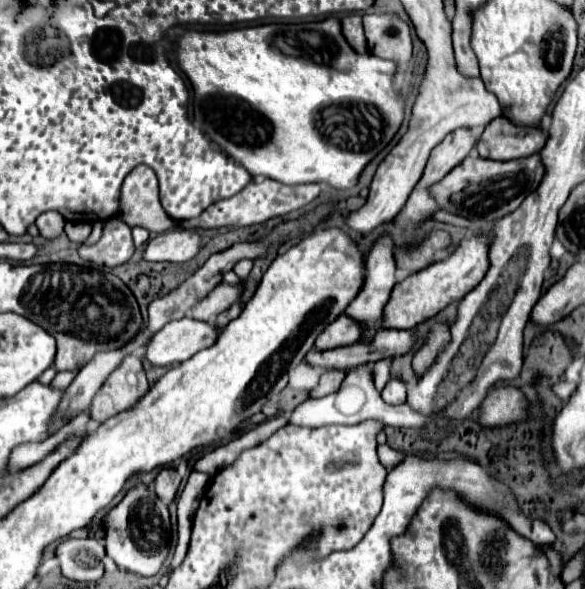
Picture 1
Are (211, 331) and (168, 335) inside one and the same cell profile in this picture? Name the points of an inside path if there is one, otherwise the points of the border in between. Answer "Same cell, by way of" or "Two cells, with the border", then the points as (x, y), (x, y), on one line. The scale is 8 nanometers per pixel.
Same cell, by way of (189, 327)

